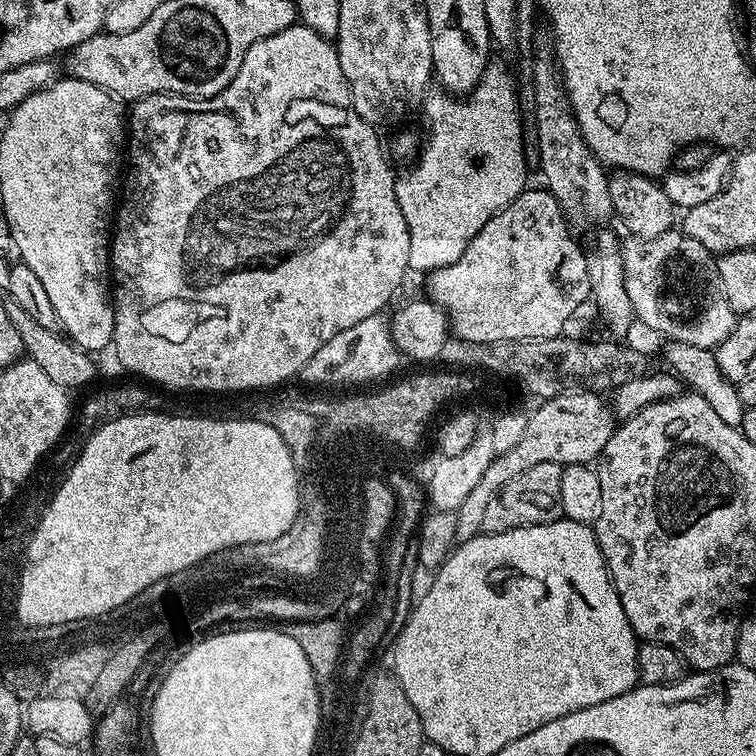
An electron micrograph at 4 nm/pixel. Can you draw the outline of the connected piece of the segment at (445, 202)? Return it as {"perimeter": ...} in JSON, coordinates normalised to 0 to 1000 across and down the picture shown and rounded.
{"perimeter":[[[656,82],[647,83],[638,103],[628,116],[618,123],[615,138],[599,130],[587,119],[573,120],[565,128],[563,143],[567,143],[579,157],[566,169],[566,187],[560,187],[549,213],[550,222],[530,231],[524,241],[526,272],[532,272],[532,288],[542,304],[541,356],[546,361],[563,362],[574,354],[593,352],[611,341],[616,325],[685,257],[690,257],[698,238],[698,212],[693,208],[693,169],[688,165],[685,152],[684,120],[672,103],[672,95]]]}

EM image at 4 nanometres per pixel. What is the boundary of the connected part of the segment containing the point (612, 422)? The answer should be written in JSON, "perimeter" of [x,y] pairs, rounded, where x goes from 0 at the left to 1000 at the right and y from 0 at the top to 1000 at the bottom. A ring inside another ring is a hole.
{"perimeter":[[[747,516],[729,529],[718,530],[709,546],[700,549],[698,562],[690,579],[669,599],[652,602],[651,610],[632,632],[632,643],[622,648],[622,653],[602,673],[606,685],[604,716],[612,717],[636,708],[643,669],[648,669],[648,659],[669,643],[669,638],[685,632],[694,622],[706,616],[717,616],[717,611],[733,611],[738,615],[775,614],[792,610],[802,585],[807,585],[811,571],[817,565],[816,552],[803,533],[794,534],[795,525],[776,516]]]}

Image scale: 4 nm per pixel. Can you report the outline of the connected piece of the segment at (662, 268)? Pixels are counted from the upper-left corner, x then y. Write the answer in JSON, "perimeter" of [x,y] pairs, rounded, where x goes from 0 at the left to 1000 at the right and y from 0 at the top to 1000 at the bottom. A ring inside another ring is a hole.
{"perimeter":[[[890,304],[870,310],[870,315],[844,317],[831,315],[824,319],[825,366],[828,389],[833,389],[833,405],[840,422],[847,423],[862,439],[880,444],[880,451],[913,454],[915,458],[946,463],[971,437],[976,422],[974,413],[966,410],[952,386],[952,369],[947,356],[944,335],[934,331],[929,320],[918,320],[903,304]]]}

